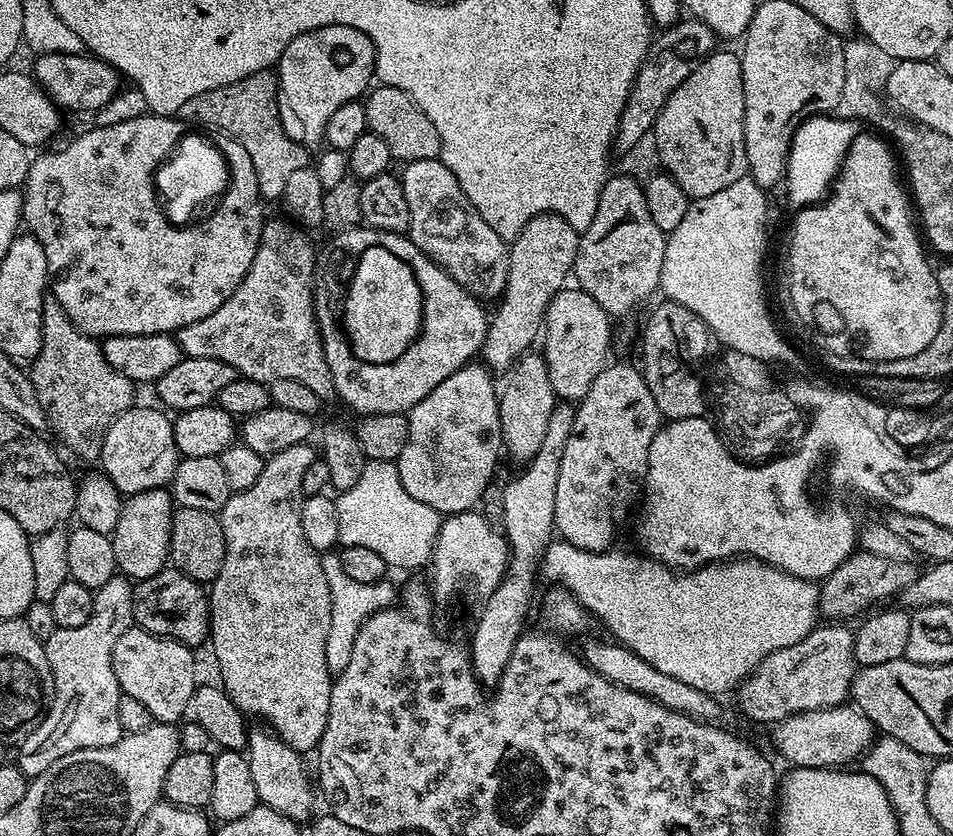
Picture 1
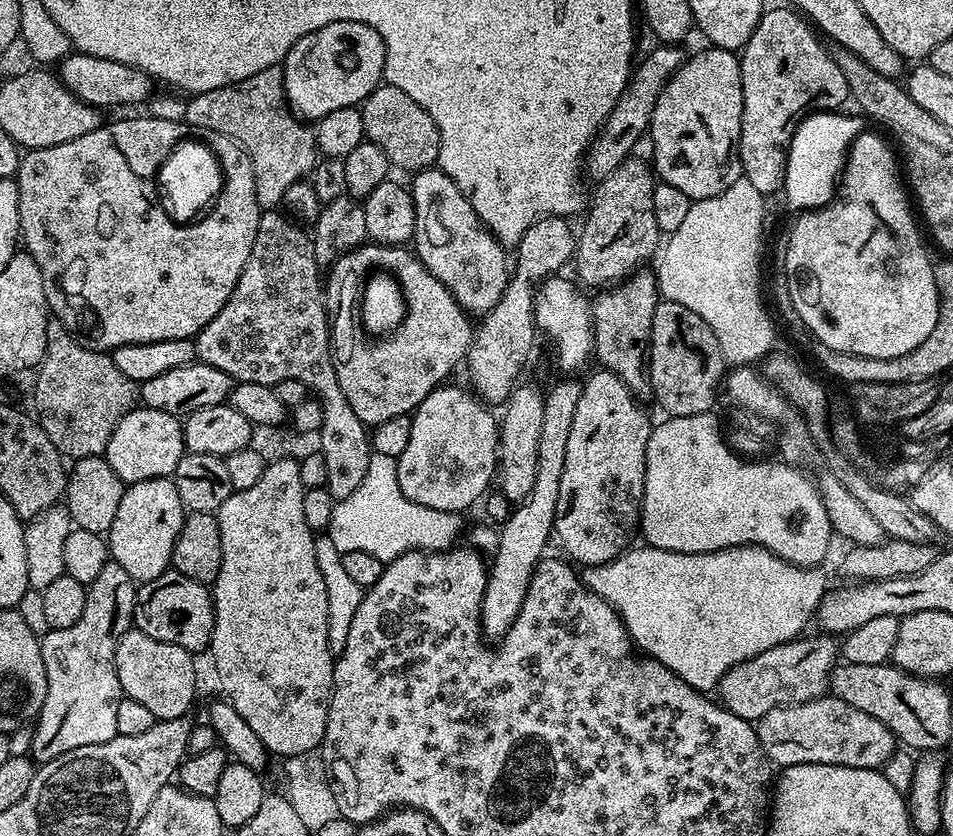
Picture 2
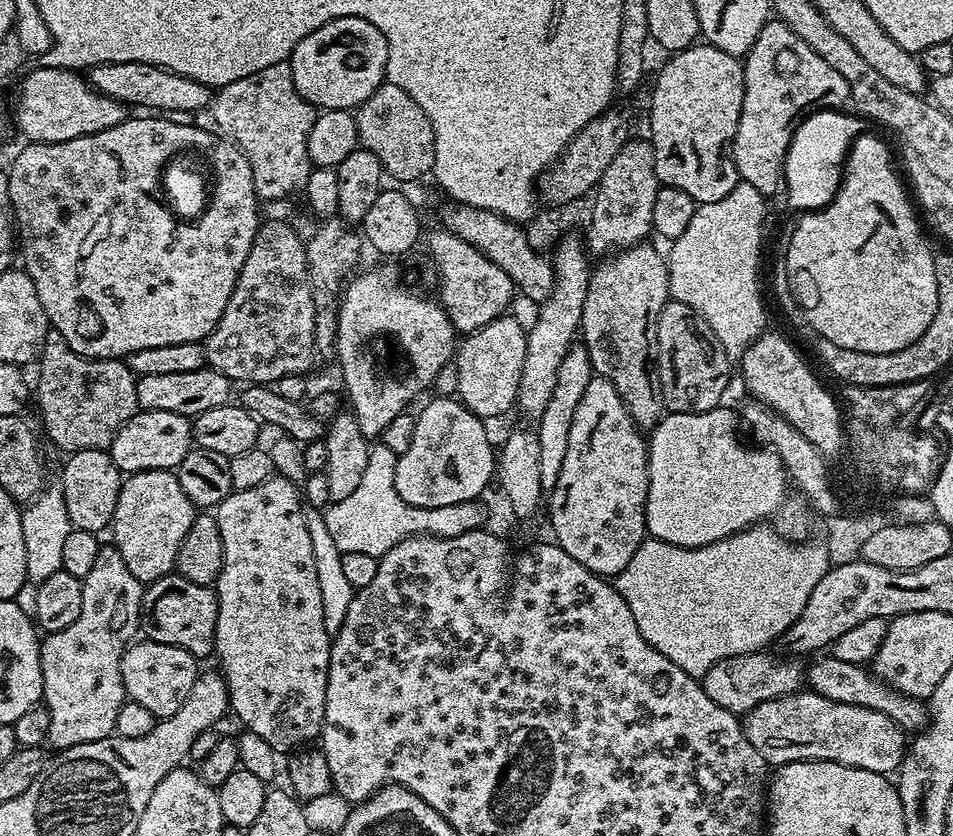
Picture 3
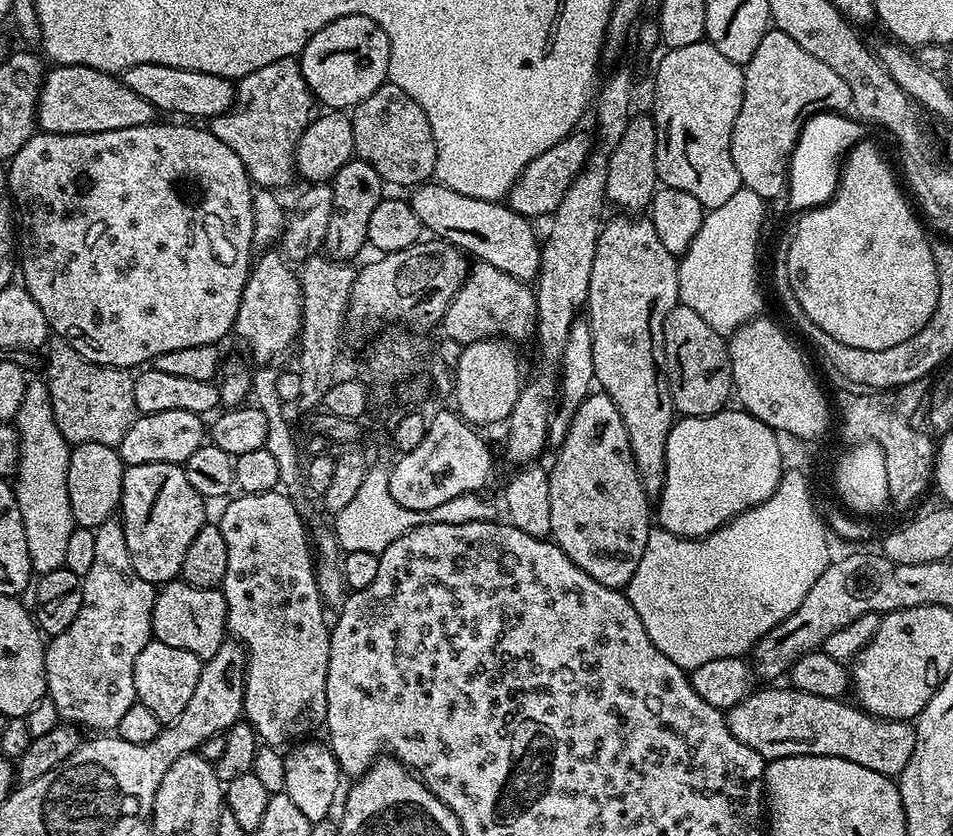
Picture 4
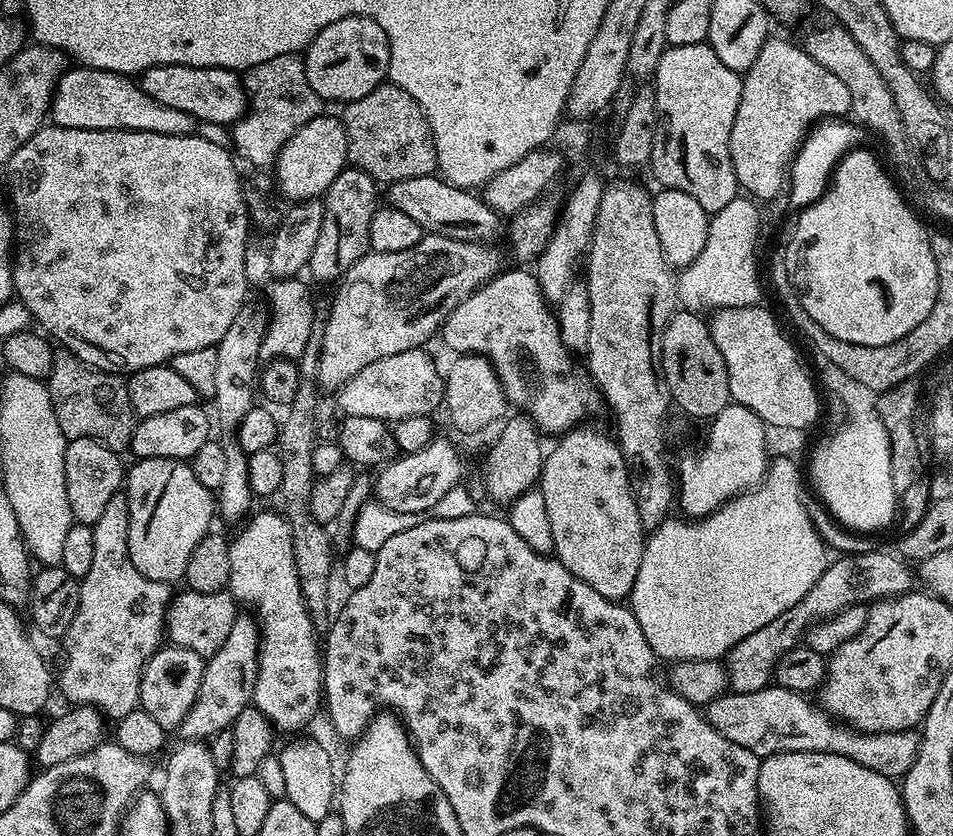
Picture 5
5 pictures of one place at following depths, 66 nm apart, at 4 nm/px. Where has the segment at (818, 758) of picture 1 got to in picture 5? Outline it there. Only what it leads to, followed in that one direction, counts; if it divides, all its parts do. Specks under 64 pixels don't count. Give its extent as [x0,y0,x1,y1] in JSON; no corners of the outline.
[704,684,919,780]

